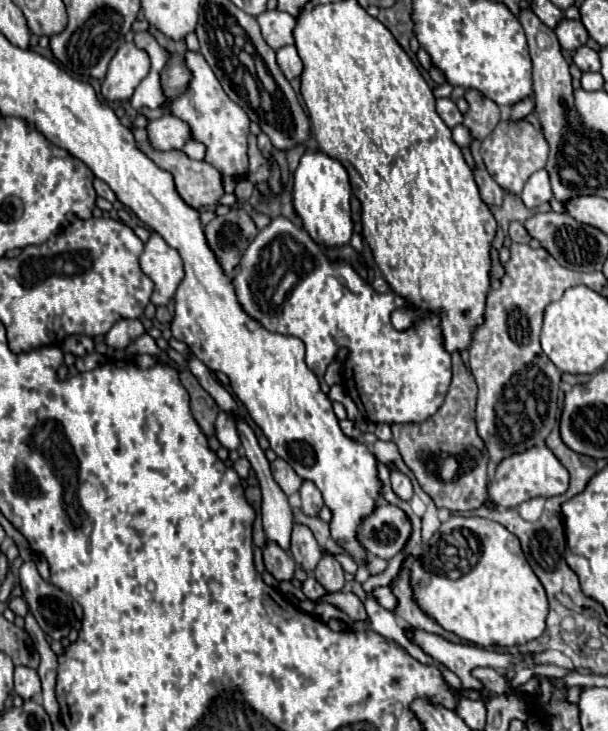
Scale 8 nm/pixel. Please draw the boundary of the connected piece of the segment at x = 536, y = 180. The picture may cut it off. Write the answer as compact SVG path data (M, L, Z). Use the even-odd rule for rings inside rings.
M545 170L535 172L527 180L527 184L519 196L527 208L537 208L541 204L547 204L551 200L551 186L549 186L547 172Z

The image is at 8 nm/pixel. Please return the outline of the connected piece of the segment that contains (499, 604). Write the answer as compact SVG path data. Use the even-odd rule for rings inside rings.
M451 516L411 564L411 590L419 608L443 630L477 646L523 646L545 630L547 596L523 556L515 534L485 518Z

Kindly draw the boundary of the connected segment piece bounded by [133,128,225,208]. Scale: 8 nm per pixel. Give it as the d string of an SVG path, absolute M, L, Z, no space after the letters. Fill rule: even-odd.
M135 128L133 130L135 134L135 140L139 144L139 148L163 170L171 172L173 178L175 178L175 186L177 186L177 192L179 196L193 208L205 208L205 206L217 206L219 204L219 198L225 194L223 192L223 176L217 168L209 166L205 160L191 160L183 150L169 150L169 152L161 152L161 150L155 150L149 142L149 136L147 136L147 130L145 128Z

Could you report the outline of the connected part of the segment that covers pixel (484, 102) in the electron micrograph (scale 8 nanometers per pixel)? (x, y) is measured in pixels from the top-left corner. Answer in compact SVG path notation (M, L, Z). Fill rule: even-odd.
M473 88L465 92L465 100L469 102L469 110L465 114L463 124L471 130L473 138L483 140L499 122L499 106Z

